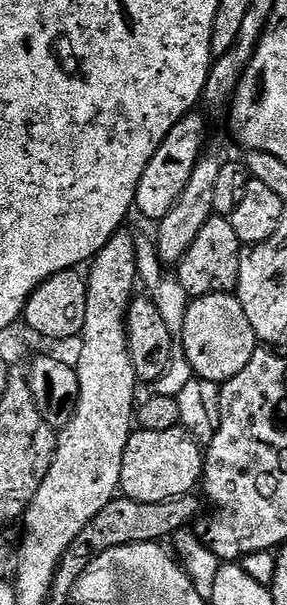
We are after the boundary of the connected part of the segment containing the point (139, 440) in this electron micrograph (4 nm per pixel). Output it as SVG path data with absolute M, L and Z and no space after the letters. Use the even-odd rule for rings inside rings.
M179 426L165 432L136 429L125 444L125 460L121 460L122 497L153 504L192 493L203 481L204 457L204 447Z

